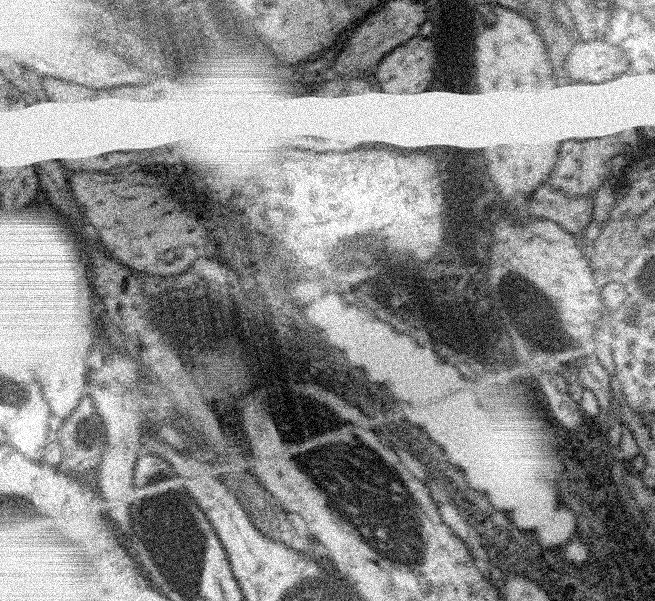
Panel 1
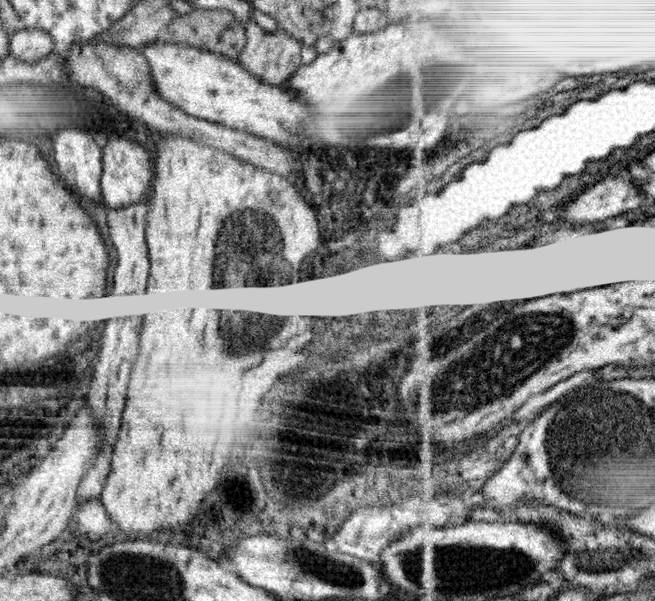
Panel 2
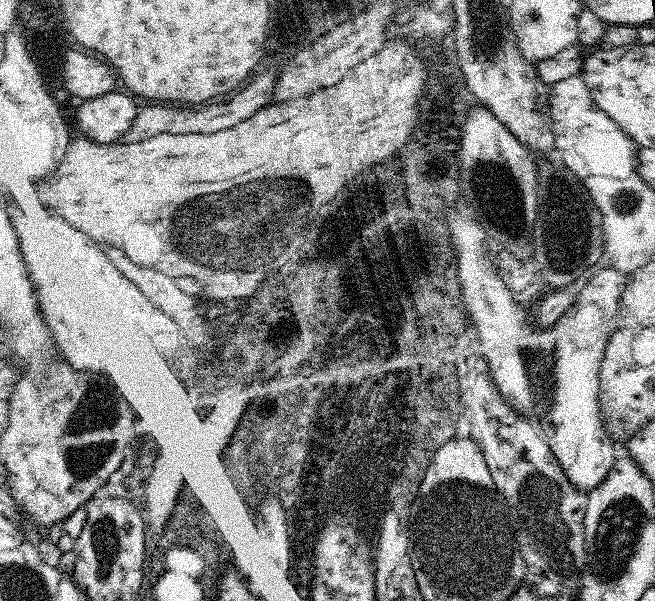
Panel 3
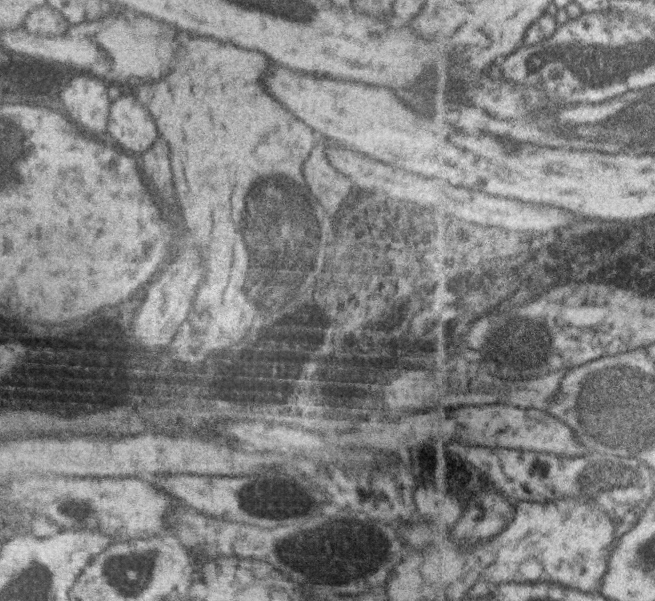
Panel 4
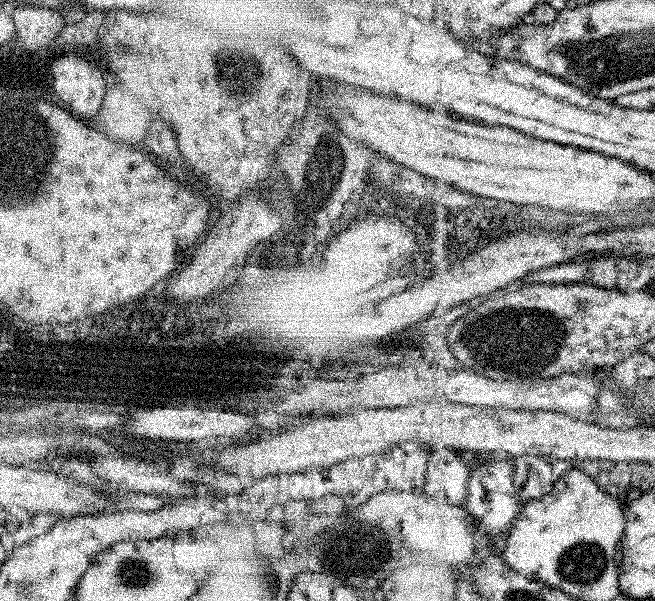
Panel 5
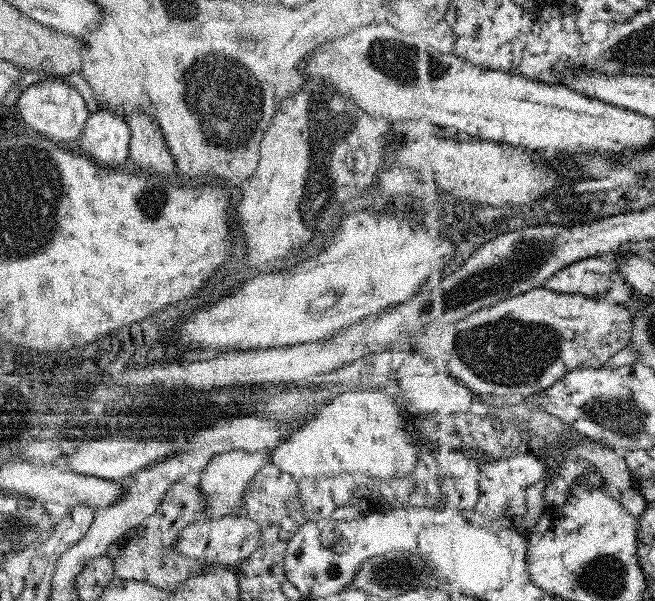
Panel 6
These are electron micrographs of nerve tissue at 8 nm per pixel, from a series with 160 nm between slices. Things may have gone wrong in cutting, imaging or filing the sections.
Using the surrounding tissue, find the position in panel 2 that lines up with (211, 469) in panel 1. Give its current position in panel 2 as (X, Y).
(423, 517)

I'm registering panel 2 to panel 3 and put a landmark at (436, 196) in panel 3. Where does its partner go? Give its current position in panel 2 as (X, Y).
(268, 493)

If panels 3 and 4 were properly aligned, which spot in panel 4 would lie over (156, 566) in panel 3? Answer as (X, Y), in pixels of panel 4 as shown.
(582, 119)

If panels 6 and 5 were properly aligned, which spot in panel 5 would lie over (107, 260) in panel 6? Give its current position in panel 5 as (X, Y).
(114, 223)

